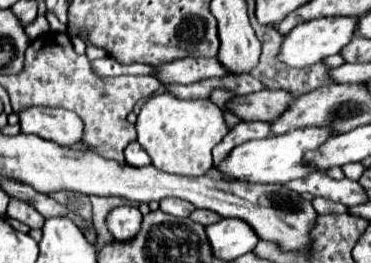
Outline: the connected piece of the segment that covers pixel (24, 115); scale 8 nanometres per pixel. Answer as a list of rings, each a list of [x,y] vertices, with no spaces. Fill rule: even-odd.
[[[30,107],[18,113],[20,127],[28,135],[38,135],[60,145],[78,145],[84,137],[84,123],[80,117],[66,109]]]

